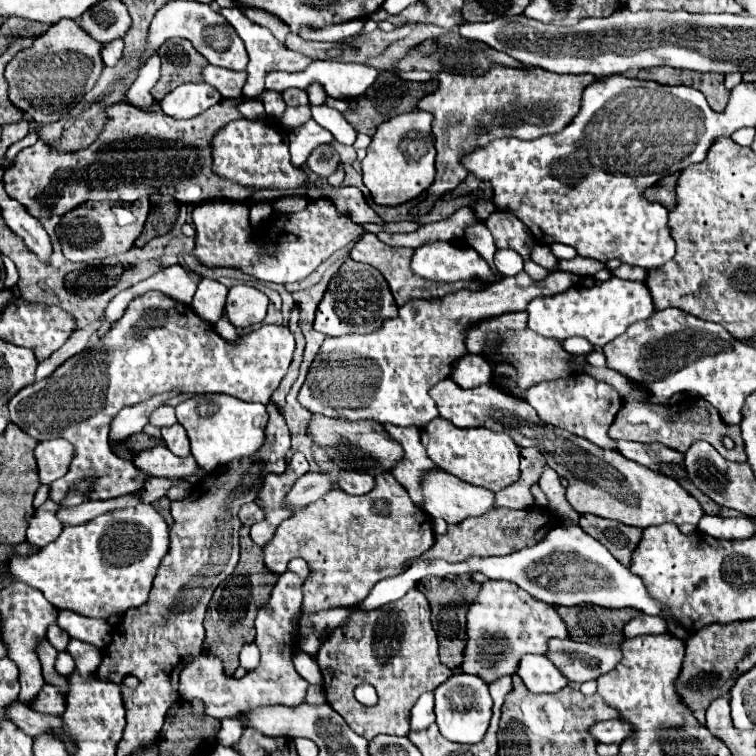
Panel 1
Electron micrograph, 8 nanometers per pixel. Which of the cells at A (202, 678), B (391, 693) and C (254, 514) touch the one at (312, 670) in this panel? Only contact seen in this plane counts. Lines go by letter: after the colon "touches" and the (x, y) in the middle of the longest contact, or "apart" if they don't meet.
A: touches (297, 670)
B: touches (319, 669)
C: apart

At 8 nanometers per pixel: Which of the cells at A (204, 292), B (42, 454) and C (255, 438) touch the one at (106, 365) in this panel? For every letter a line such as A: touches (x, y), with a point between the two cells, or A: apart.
A: touches (200, 317)
B: touches (71, 460)
C: touches (232, 396)

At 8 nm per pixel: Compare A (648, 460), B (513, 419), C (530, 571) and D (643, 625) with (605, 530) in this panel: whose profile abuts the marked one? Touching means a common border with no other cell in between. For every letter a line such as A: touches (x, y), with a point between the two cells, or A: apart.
A: apart
B: touches (612, 519)
C: touches (603, 545)
D: apart

